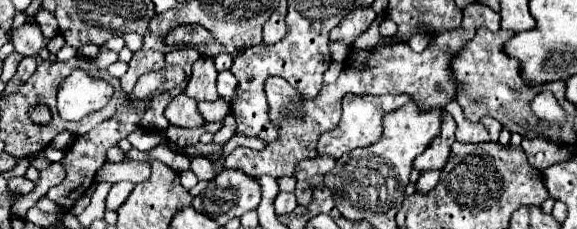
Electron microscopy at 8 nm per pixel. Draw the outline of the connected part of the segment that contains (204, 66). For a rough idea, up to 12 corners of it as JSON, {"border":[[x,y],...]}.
{"border":[[199,58],[185,94],[195,100],[219,98],[213,58]]}

